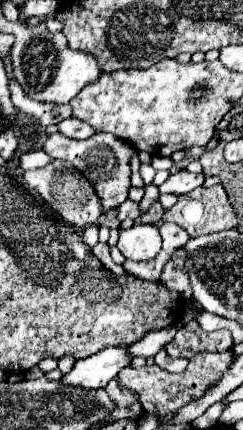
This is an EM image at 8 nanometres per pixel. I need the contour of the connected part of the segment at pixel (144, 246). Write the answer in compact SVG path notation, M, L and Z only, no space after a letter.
M134 224L128 230L120 230L118 248L128 260L150 260L162 248L158 228L152 224Z

